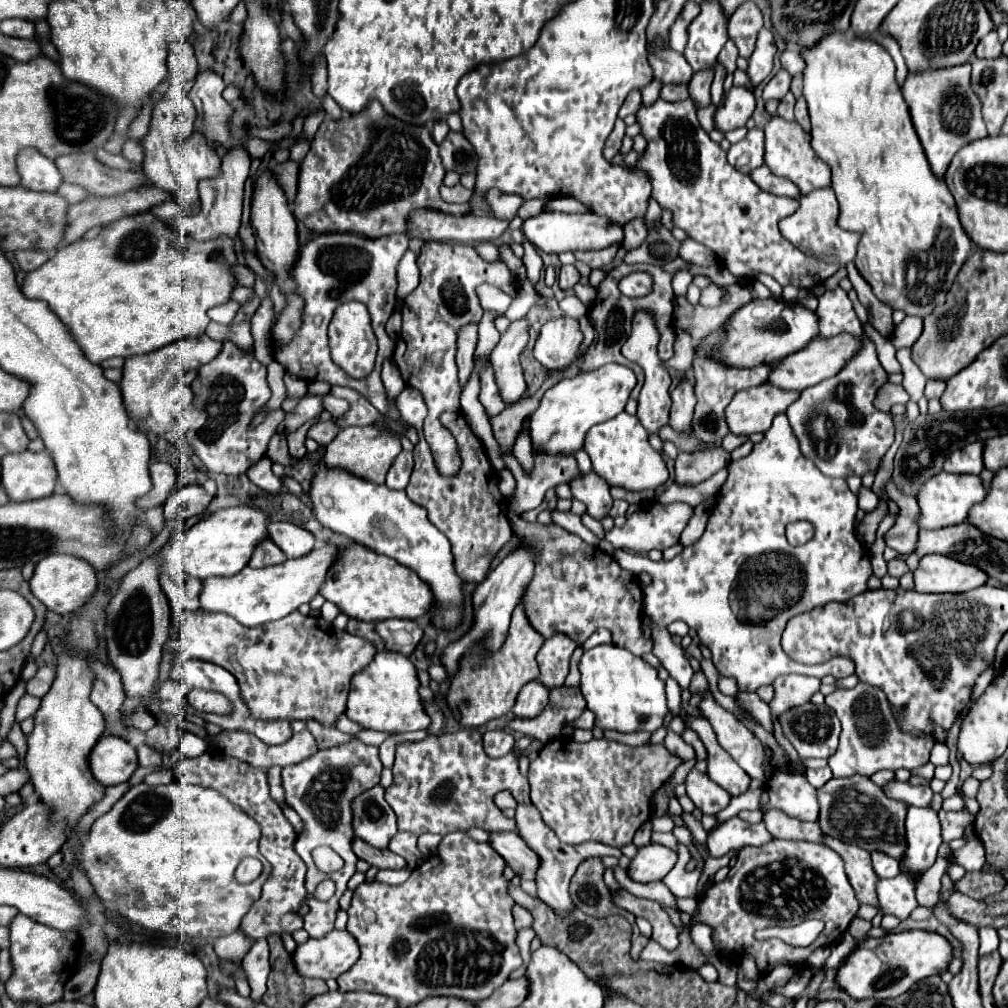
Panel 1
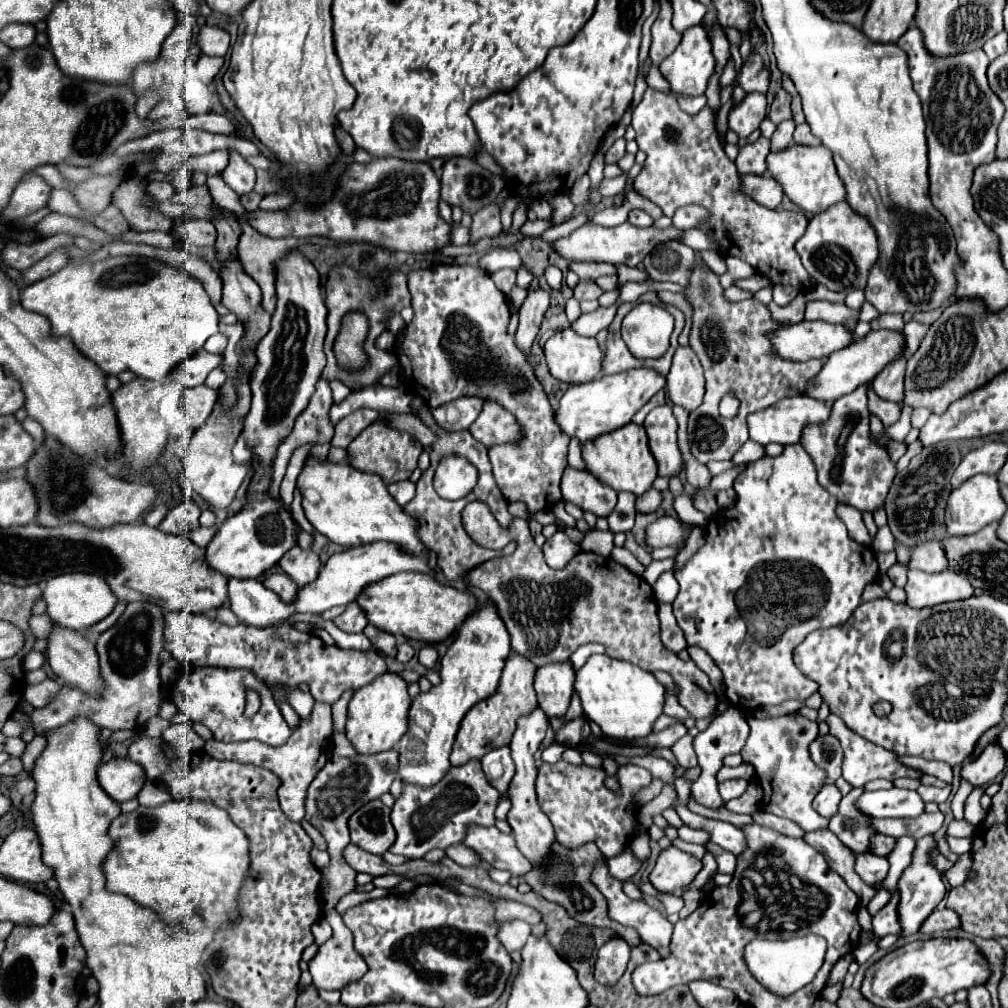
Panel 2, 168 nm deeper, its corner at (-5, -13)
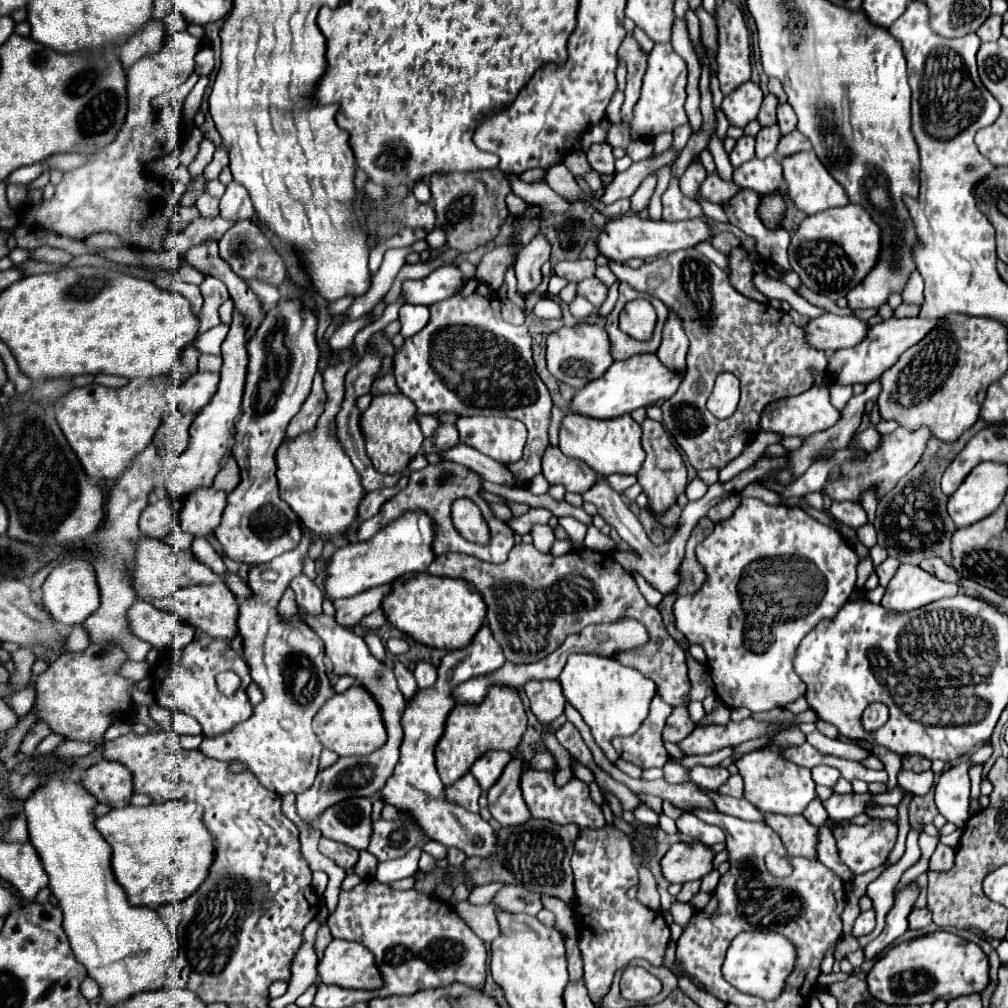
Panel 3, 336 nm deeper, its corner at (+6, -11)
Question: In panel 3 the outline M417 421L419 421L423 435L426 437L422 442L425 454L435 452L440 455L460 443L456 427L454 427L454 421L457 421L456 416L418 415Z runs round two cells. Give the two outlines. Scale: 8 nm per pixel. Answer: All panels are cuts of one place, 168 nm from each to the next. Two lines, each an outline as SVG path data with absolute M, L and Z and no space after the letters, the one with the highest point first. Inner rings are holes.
M418 415L417 421L419 421L420 428L425 437L435 435L435 431L442 425L442 422L436 416Z
M440 415L438 420L442 422L441 427L435 431L435 435L426 437L422 442L425 454L435 452L435 454L440 455L440 453L446 452L460 443L456 427L454 427L454 421L457 421L457 417L454 415Z

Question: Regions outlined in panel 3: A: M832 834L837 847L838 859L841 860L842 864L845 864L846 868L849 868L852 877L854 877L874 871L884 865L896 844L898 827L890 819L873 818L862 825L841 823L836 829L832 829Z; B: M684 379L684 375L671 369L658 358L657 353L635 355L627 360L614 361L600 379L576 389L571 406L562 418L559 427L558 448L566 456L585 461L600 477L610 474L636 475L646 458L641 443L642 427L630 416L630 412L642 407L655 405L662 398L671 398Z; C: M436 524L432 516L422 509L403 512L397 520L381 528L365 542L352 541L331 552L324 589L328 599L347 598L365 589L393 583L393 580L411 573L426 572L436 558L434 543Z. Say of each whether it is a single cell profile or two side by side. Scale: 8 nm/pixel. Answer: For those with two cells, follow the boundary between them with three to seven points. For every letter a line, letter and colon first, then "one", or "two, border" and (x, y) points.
A: one
B: two, border (568, 411), (577, 411), (599, 418), (614, 417), (622, 413), (629, 414)
C: one

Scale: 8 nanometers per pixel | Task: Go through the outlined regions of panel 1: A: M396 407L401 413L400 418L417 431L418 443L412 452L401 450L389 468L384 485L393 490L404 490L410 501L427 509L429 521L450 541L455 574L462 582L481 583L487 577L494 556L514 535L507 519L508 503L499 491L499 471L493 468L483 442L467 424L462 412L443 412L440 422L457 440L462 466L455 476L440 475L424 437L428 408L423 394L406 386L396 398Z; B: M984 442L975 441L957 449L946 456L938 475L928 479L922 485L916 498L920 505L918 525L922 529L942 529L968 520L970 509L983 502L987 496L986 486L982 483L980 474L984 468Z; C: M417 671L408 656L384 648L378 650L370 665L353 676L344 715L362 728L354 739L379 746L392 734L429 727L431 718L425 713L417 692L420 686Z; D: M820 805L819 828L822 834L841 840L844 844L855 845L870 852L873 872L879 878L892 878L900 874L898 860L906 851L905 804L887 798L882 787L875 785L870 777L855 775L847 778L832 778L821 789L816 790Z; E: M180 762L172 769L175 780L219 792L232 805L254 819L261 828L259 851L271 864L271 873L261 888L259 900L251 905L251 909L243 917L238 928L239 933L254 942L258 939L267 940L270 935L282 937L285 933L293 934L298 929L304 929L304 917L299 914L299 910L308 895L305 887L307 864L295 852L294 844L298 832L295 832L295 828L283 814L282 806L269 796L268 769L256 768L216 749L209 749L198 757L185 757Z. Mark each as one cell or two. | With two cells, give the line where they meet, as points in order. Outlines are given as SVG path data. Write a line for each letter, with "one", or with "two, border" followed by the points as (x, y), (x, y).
A: two, border (412, 452), (413, 465), (411, 474), (406, 487), (403, 489)
B: two, border (941, 468), (946, 472), (967, 472), (979, 475)
C: two, border (362, 730), (368, 728), (390, 734)
D: two, border (870, 852), (882, 851), (897, 860)
E: one

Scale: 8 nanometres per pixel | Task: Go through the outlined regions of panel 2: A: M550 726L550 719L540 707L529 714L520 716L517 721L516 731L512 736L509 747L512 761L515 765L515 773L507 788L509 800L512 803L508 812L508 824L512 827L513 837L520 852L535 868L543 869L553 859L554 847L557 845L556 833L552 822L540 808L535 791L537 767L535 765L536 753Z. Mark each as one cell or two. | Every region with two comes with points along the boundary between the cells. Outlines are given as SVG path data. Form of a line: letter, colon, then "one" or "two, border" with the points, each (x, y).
A: one

